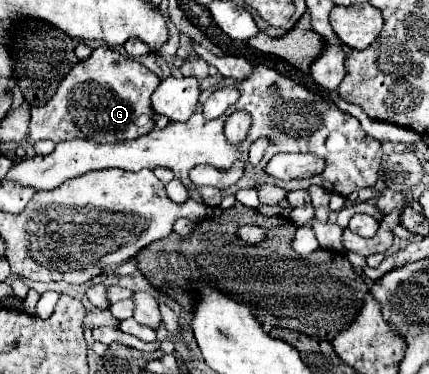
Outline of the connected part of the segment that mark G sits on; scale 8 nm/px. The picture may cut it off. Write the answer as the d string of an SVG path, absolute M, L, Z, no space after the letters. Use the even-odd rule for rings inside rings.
M96 47L88 59L70 69L46 107L32 107L30 141L50 139L60 143L82 137L96 143L118 143L138 139L156 125L150 97L158 85L160 79L136 59L106 47Z

